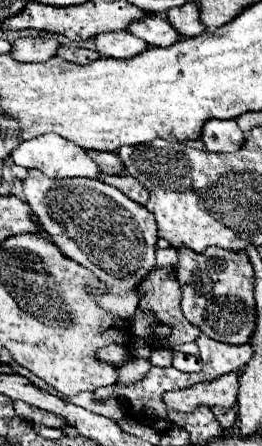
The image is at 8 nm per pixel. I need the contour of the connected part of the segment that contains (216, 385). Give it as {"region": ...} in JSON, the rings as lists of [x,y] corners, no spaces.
{"region":[[[226,374],[222,378],[200,382],[190,388],[166,392],[162,396],[166,408],[176,412],[194,412],[198,406],[236,406],[236,392],[238,392],[238,374]]]}

